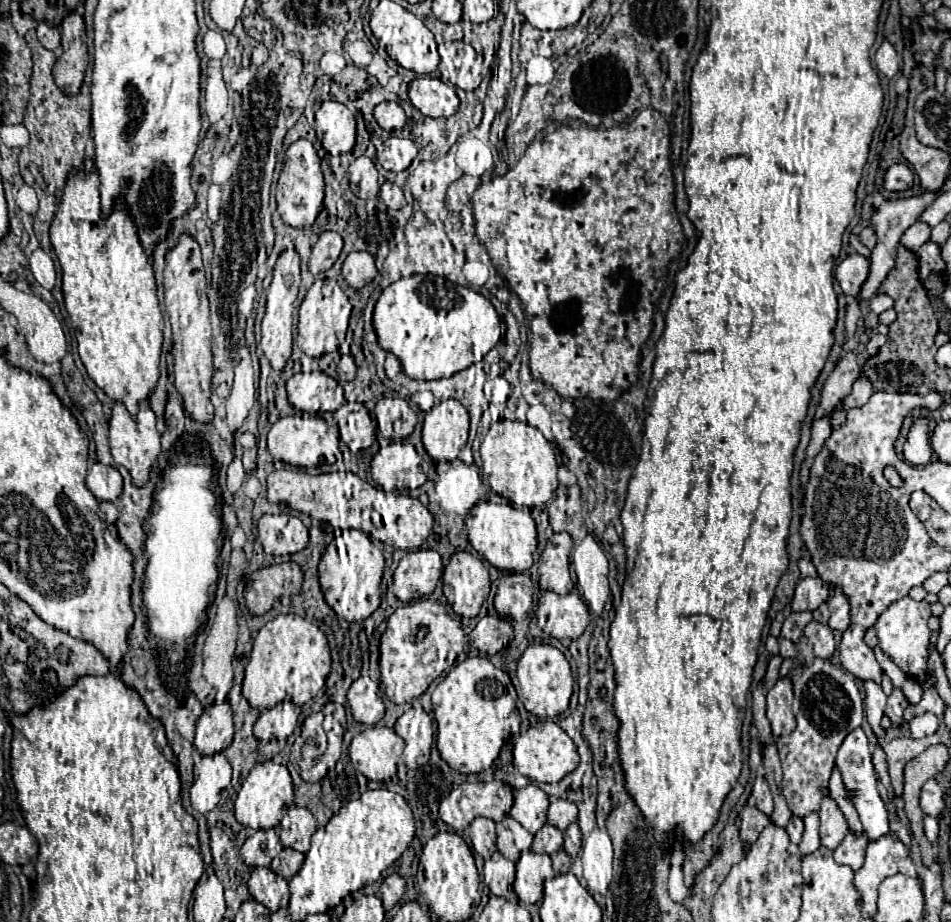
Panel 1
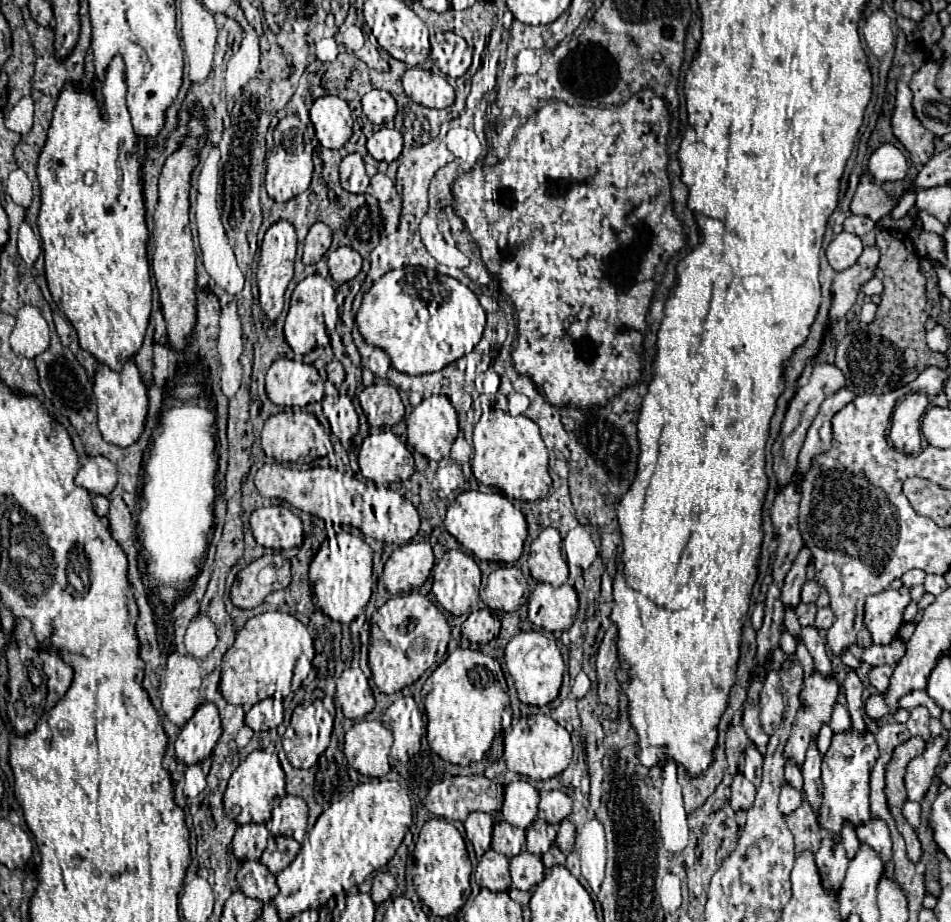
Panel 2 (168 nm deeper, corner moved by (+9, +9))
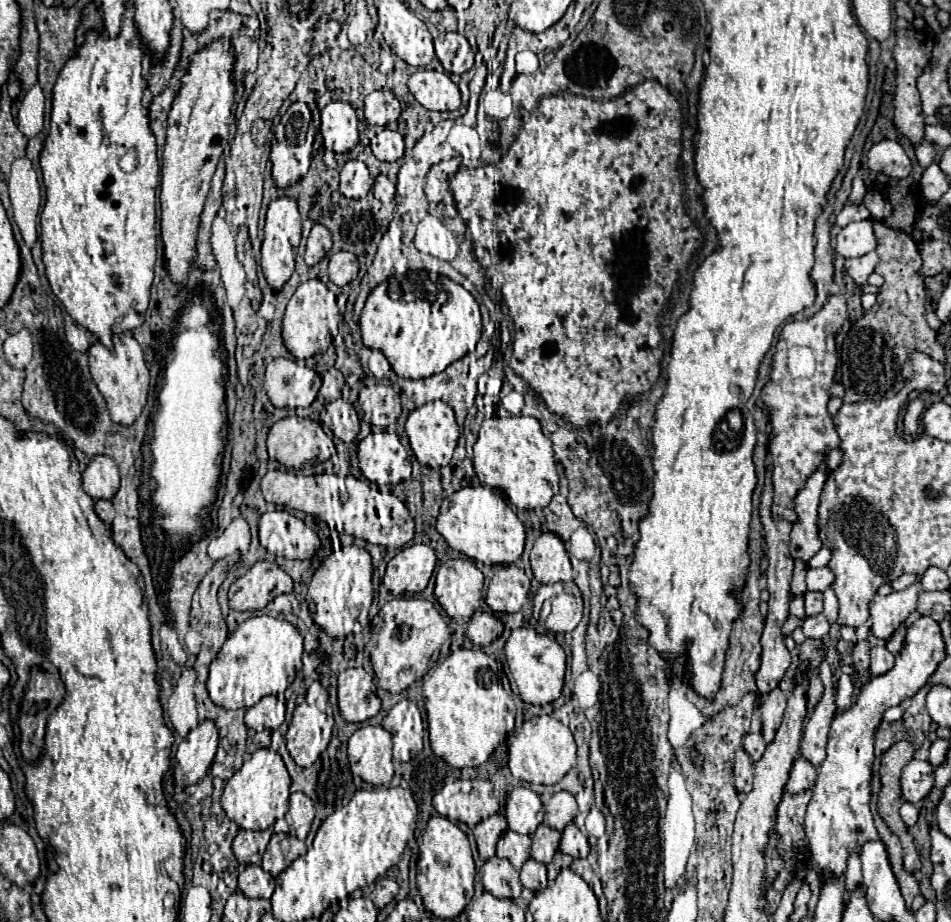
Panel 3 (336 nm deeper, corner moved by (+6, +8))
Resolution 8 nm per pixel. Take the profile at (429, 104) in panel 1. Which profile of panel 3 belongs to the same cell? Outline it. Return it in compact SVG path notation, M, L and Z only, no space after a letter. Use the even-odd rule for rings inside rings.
M436 70L414 72L408 80L408 88L414 98L428 110L458 110L460 90L448 74Z

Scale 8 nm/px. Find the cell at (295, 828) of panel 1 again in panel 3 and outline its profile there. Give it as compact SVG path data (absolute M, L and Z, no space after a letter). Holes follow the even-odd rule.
M294 792L289 796L289 811L270 827L275 833L288 833L300 840L306 840L312 820L314 820L312 800L302 792Z

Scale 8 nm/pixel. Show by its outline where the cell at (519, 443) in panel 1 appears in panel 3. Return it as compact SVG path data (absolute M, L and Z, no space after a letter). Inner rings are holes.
M486 418L474 444L474 470L480 482L500 488L508 496L510 504L520 510L544 508L558 492L558 472L552 442L548 442L548 438L542 434L536 418Z

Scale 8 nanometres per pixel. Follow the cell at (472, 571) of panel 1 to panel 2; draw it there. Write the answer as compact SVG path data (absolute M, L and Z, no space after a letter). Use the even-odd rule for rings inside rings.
M447 551L433 567L433 593L437 603L453 613L463 615L479 599L481 571L475 559L461 551Z

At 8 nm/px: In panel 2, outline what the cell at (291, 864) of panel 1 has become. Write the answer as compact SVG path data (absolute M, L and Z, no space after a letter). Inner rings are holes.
M269 837L269 845L261 855L261 863L271 871L271 873L279 873L283 871L297 855L297 851L301 849L301 845L293 839L287 837Z

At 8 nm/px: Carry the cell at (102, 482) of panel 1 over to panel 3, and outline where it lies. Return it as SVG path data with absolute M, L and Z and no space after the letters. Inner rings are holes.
M94 456L88 468L82 472L82 484L94 500L110 500L120 488L116 462L110 456Z

